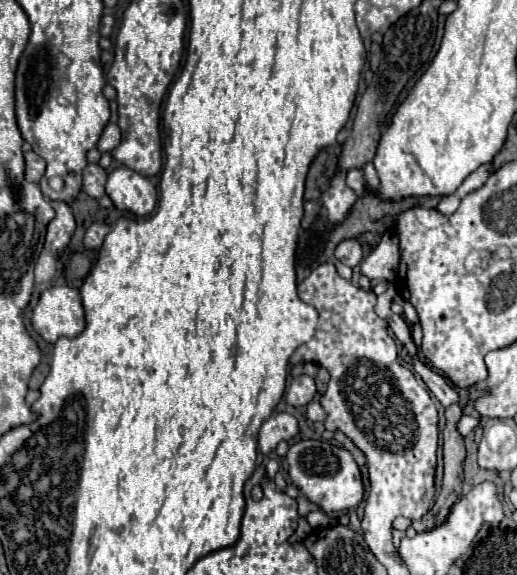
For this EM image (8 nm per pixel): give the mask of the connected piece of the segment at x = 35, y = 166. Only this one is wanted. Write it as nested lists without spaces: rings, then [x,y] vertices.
[[[29,151],[29,153],[25,153],[25,163],[27,163],[27,169],[25,169],[27,181],[39,183],[45,175],[45,161],[37,153]]]

